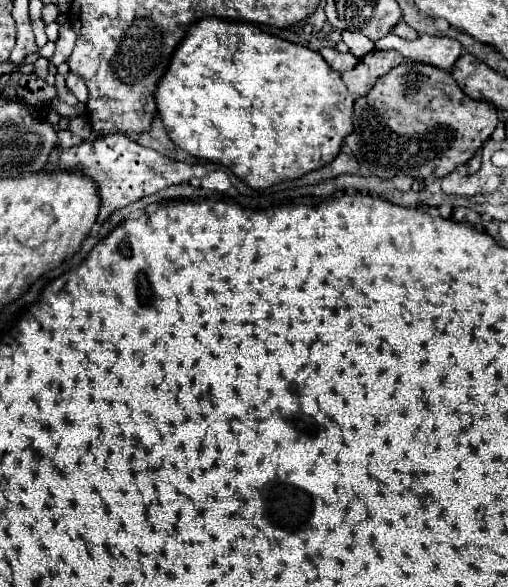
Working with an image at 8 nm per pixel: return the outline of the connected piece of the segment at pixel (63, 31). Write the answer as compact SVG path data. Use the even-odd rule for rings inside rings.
M62 23L60 25L60 35L58 35L58 39L56 39L56 51L54 51L54 55L52 55L52 63L58 67L60 63L64 63L68 57L70 57L70 53L72 53L72 49L74 49L74 43L76 43L76 33L74 33L74 29L72 29L72 25L70 23Z

